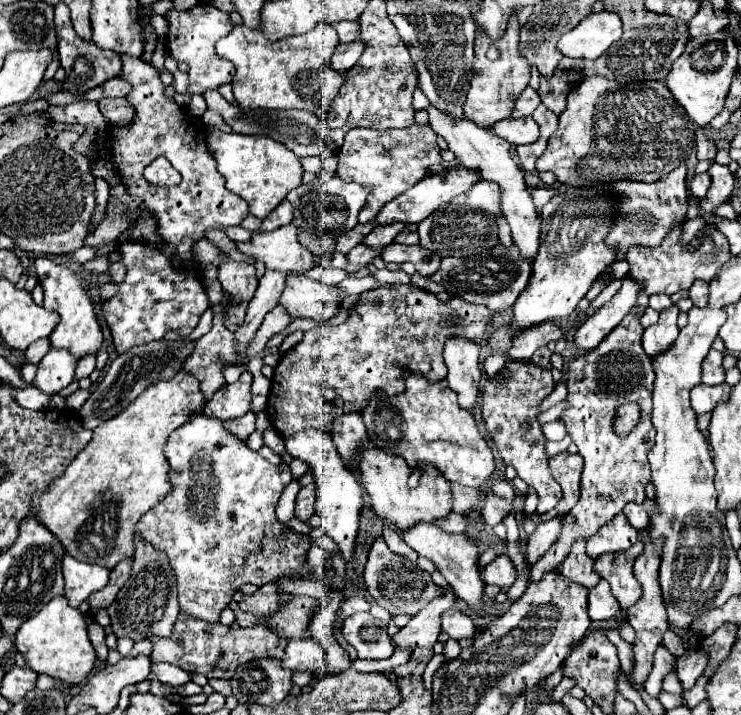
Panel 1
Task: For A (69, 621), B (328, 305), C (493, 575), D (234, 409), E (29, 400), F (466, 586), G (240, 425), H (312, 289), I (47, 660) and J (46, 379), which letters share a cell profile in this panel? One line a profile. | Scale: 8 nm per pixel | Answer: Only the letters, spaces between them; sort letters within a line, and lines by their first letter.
A I
B H
C
D
E
F
G
J

